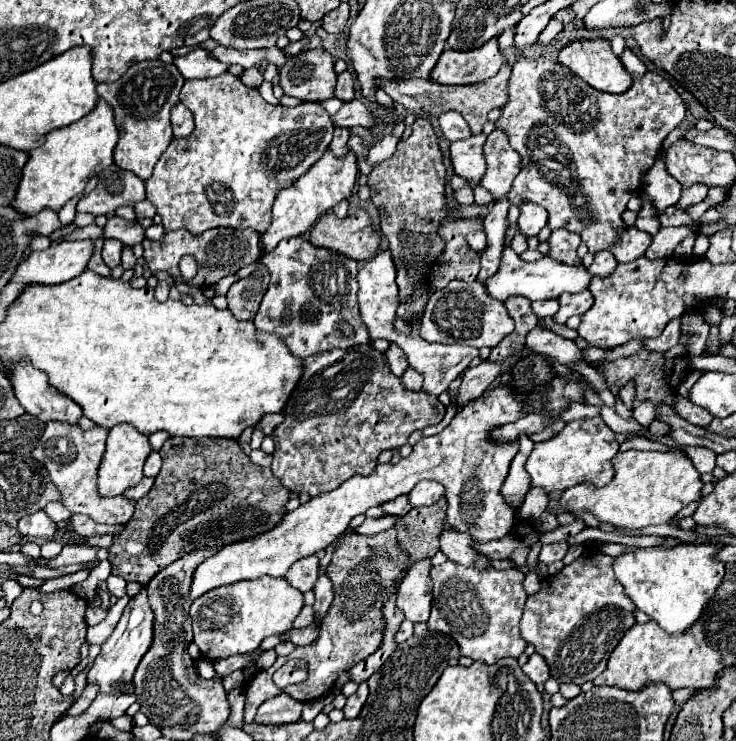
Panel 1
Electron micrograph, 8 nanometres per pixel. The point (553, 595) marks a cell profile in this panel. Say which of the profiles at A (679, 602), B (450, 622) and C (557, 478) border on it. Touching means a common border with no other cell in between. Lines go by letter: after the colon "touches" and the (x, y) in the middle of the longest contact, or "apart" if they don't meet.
A: touches (622, 585)
B: touches (520, 619)
C: apart

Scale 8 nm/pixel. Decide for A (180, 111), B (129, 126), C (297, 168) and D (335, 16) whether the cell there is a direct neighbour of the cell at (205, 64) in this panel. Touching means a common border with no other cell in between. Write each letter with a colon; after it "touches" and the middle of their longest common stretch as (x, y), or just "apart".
A: apart
B: touches (179, 71)
C: touches (206, 78)
D: apart

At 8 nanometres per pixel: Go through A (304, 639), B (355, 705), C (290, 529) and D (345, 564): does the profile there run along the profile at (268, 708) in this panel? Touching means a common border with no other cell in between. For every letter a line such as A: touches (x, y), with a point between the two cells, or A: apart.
A: apart
B: apart
C: apart
D: touches (276, 696)

